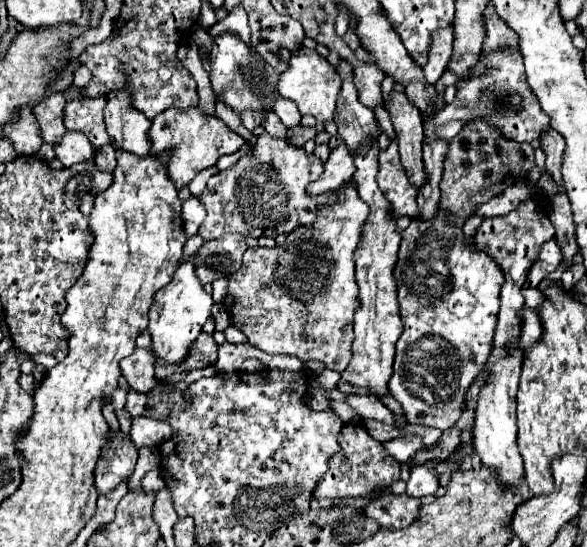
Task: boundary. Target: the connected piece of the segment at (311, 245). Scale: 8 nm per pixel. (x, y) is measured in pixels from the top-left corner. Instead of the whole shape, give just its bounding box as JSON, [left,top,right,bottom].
[223,182,369,372]

